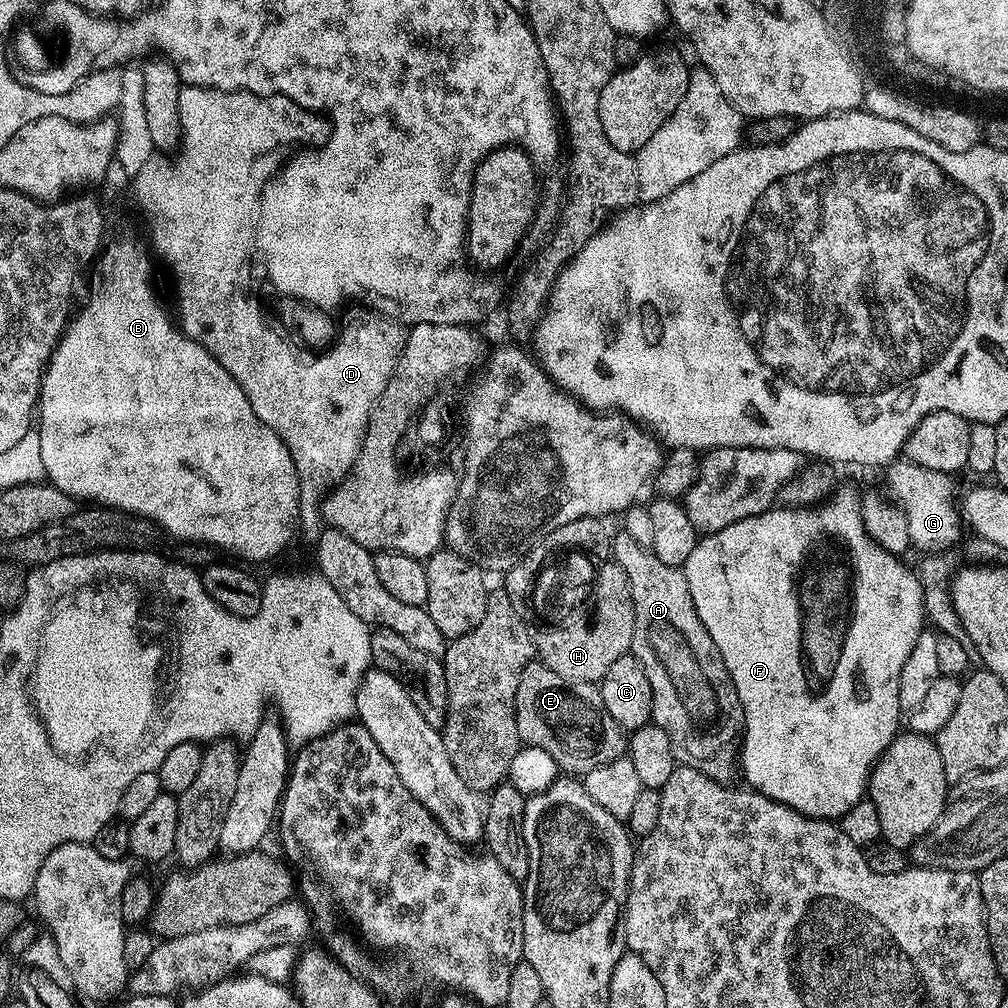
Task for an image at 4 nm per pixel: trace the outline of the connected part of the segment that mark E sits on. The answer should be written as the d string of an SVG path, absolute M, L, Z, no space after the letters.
M539 662L527 664L522 670L516 695L516 721L521 741L546 750L558 768L568 774L589 772L621 759L626 752L626 733L610 718L599 687L566 682L566 678L558 678L554 670Z

